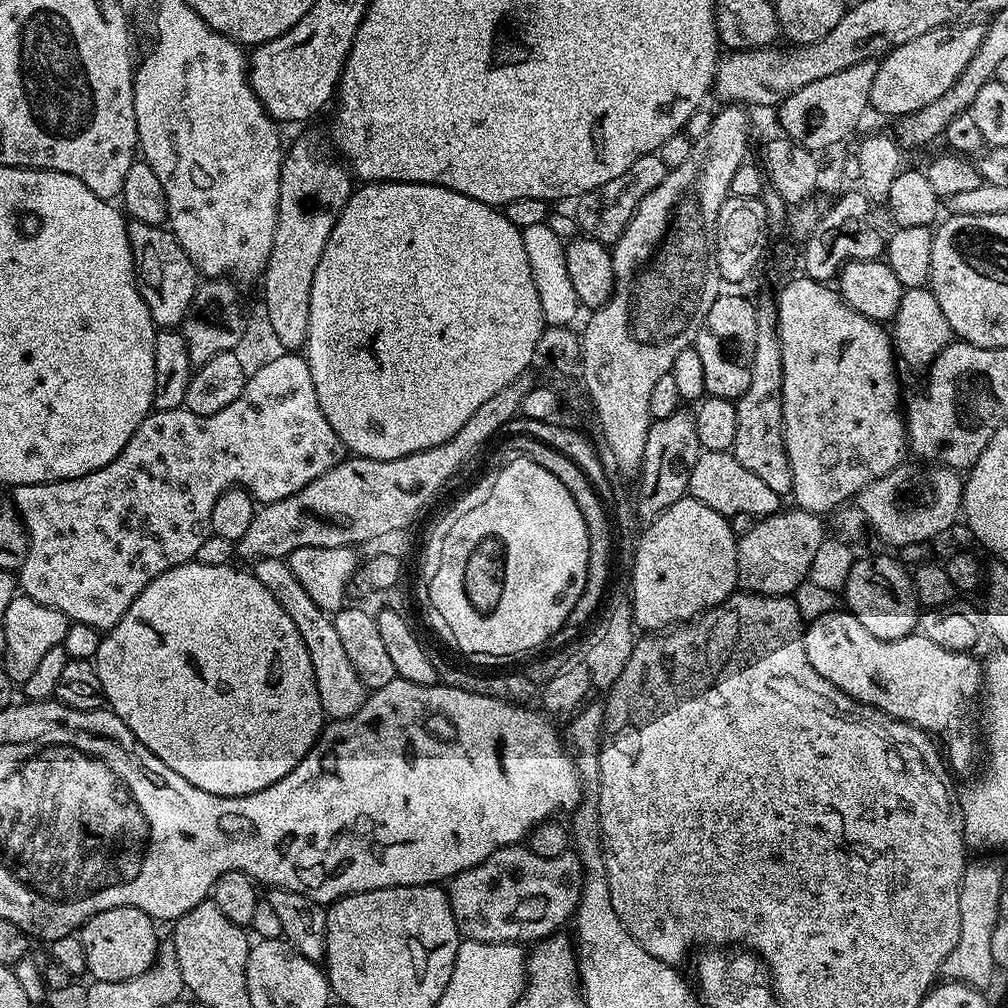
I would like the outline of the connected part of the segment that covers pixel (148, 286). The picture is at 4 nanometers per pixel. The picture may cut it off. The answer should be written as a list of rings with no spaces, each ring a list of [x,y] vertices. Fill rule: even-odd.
[[[133,219],[128,225],[132,259],[136,261],[136,284],[150,310],[150,318],[161,329],[172,330],[183,325],[198,287],[198,273],[186,250],[167,227]]]

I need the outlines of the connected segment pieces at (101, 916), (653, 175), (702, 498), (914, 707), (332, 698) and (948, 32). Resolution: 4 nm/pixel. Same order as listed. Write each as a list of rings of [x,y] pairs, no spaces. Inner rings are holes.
[[[115,908],[94,914],[78,929],[86,950],[87,975],[93,981],[122,982],[142,975],[156,960],[158,935],[152,917],[137,908]]]
[[[651,152],[638,158],[638,162],[631,164],[623,174],[618,174],[618,178],[610,178],[610,182],[606,182],[600,188],[575,197],[574,215],[577,229],[587,239],[596,240],[599,244],[609,246],[615,244],[617,238],[622,234],[622,230],[626,230],[640,199],[646,194],[650,194],[650,190],[654,190],[654,186],[661,184],[669,171],[669,165],[664,165],[660,154]]]
[[[701,451],[698,462],[694,462],[694,470],[690,470],[690,482],[687,495],[698,502],[710,506],[710,510],[718,510],[718,514],[735,518],[735,516],[752,516],[763,518],[781,511],[782,497],[774,494],[766,482],[761,482],[731,452]]]
[[[847,610],[824,612],[810,620],[804,630],[804,645],[810,666],[814,666],[822,679],[833,684],[849,700],[884,712],[895,720],[913,724],[938,738],[953,773],[971,770],[976,760],[976,748],[978,752],[978,722],[974,720],[971,706],[972,699],[981,693],[984,677],[981,661],[976,661],[975,655],[951,652],[938,646],[938,642],[930,642],[930,638],[919,634],[903,636],[897,640],[874,638],[874,634],[870,634],[870,630],[858,622],[854,613]]]
[[[262,558],[251,565],[252,575],[274,594],[278,606],[290,614],[294,626],[298,626],[298,634],[302,634],[302,642],[306,642],[306,654],[310,654],[310,666],[314,666],[314,682],[318,682],[318,702],[322,702],[322,710],[329,721],[350,718],[366,699],[364,683],[354,674],[354,668],[350,666],[350,660],[346,658],[346,650],[338,638],[338,630],[334,630],[334,622],[329,613],[324,612],[302,590],[302,582],[294,578],[294,570],[290,570],[287,559]]]
[[[980,22],[949,24],[947,28],[935,28],[926,34],[918,34],[918,38],[893,48],[879,61],[878,74],[874,74],[872,79],[870,86],[871,111],[873,113],[881,112],[884,116],[907,118],[918,110],[930,106],[930,102],[938,102],[938,98],[942,98],[942,94],[946,94],[946,90],[950,90],[950,86],[954,86],[954,82],[958,82],[962,70],[966,70],[966,66],[970,66],[970,60],[974,58],[974,54],[978,54],[985,31],[985,25]]]

